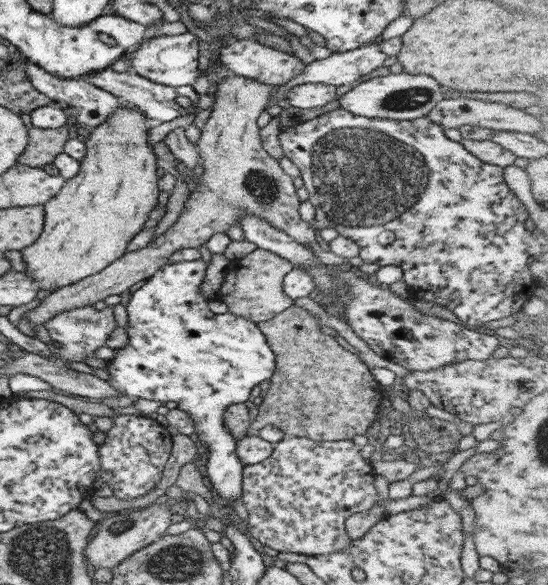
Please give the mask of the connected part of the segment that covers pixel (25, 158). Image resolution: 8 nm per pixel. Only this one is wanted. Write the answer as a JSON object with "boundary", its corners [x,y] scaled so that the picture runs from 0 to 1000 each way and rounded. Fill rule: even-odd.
{"boundary":[[[124,212],[99,221],[73,221],[58,215],[49,226],[51,248],[31,275],[40,282],[69,289],[95,279],[97,272],[115,260],[117,248],[128,238]]]}

